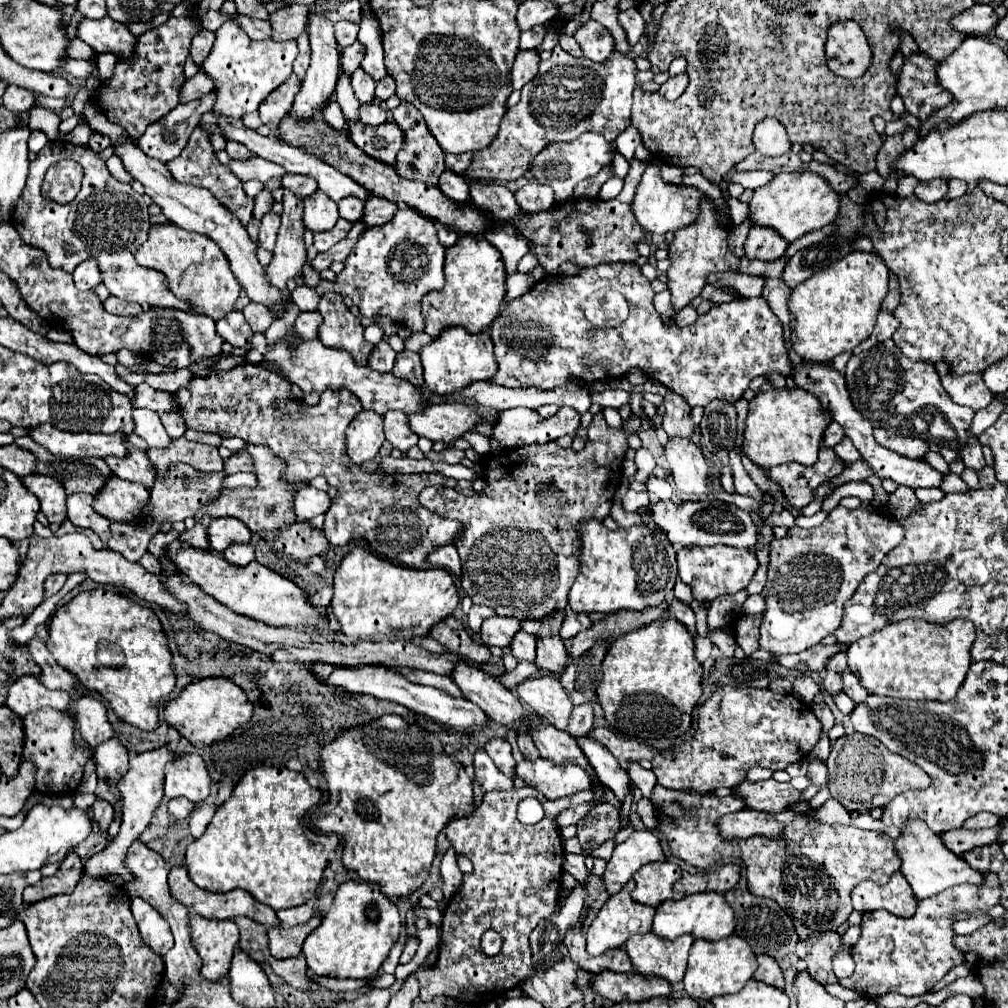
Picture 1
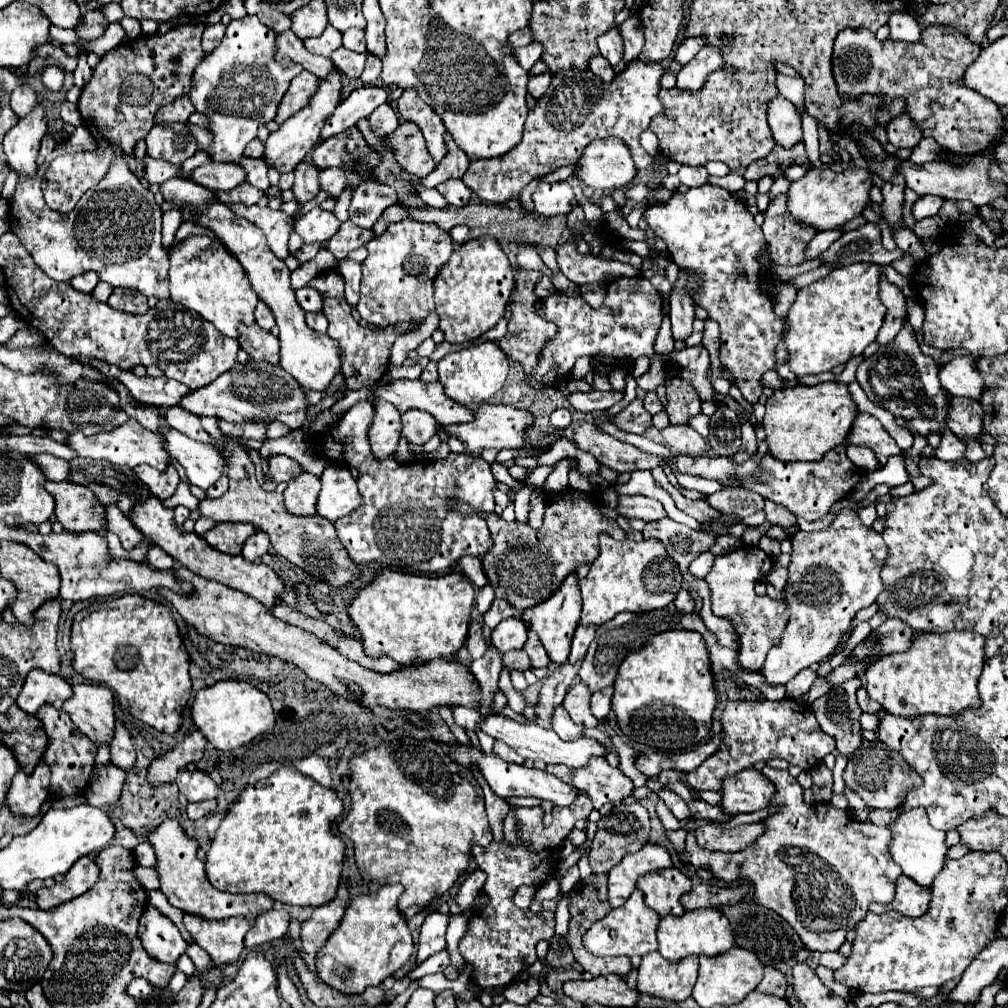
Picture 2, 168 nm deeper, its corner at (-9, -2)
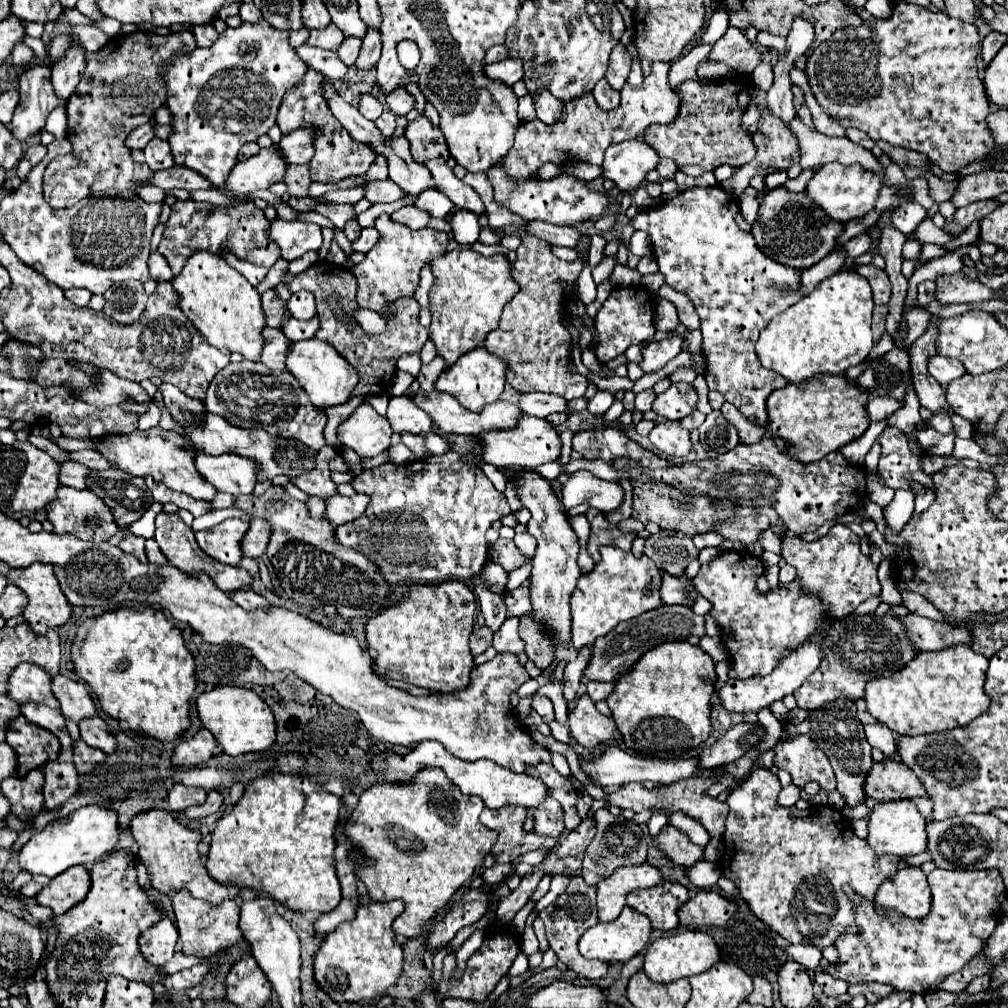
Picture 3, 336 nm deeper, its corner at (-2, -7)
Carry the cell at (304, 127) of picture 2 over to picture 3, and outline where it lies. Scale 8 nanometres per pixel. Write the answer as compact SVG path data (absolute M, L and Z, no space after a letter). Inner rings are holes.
M279 145L261 149L257 155L241 161L233 167L227 187L215 187L217 191L231 193L253 193L257 189L267 189L269 185L283 181L287 171L287 161L279 151Z

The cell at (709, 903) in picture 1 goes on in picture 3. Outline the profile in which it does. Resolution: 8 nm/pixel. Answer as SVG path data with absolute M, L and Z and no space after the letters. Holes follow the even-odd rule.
M677 931L677 933L667 933L663 937L657 937L647 947L643 971L655 983L671 983L681 977L703 973L717 961L719 961L719 947L711 935L707 935L705 931Z

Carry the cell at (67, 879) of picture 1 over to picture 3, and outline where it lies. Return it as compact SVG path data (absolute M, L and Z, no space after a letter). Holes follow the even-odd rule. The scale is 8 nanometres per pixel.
M83 865L71 867L71 871L65 871L59 879L53 879L43 887L35 899L37 903L51 907L53 915L61 915L87 895L89 885L89 871Z

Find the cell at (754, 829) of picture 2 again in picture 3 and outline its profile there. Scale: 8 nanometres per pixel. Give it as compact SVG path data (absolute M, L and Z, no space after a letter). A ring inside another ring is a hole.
M671 825L663 827L663 831L655 837L655 841L671 861L683 867L691 867L693 863L701 861L705 853L705 847L695 847L695 843L691 843L687 835L683 835Z

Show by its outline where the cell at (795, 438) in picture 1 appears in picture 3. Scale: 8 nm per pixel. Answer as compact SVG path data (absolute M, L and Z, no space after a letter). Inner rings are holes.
M819 375L819 379L811 379L811 383L799 387L789 383L787 387L773 391L767 399L767 431L787 443L785 453L789 457L801 463L813 463L863 435L869 427L865 411L867 399L869 395L863 395L863 391L843 375Z

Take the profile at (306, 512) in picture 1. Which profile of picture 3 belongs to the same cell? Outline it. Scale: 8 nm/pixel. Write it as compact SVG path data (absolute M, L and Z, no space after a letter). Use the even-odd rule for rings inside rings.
M329 495L325 497L325 513L323 517L333 525L339 527L343 523L349 523L351 519L357 519L359 515L363 515L363 511L367 509L367 497L365 495Z

